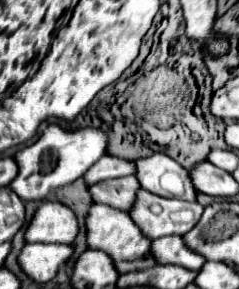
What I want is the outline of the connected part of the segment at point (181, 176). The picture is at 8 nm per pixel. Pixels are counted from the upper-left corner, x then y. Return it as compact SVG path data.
M156 152L148 158L134 160L136 164L136 180L142 190L148 190L162 198L180 198L194 202L196 190L192 190L192 182L188 182L186 168L162 152Z

